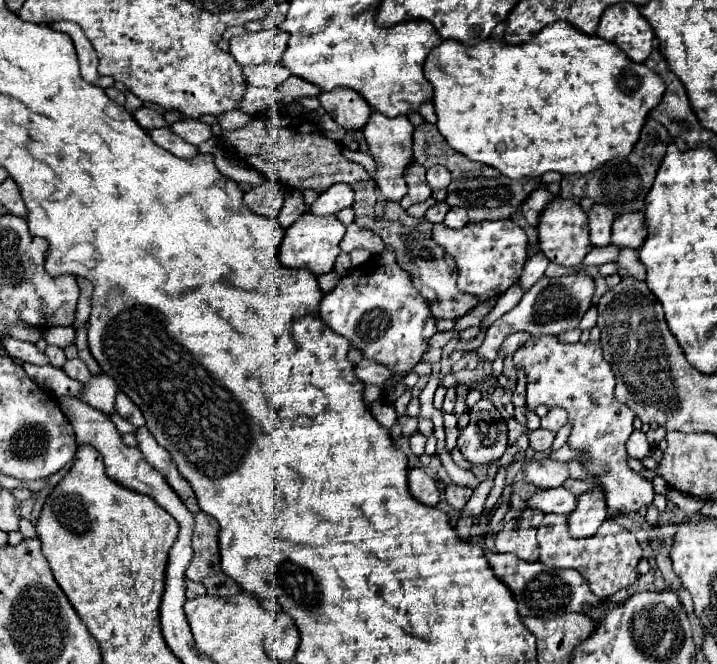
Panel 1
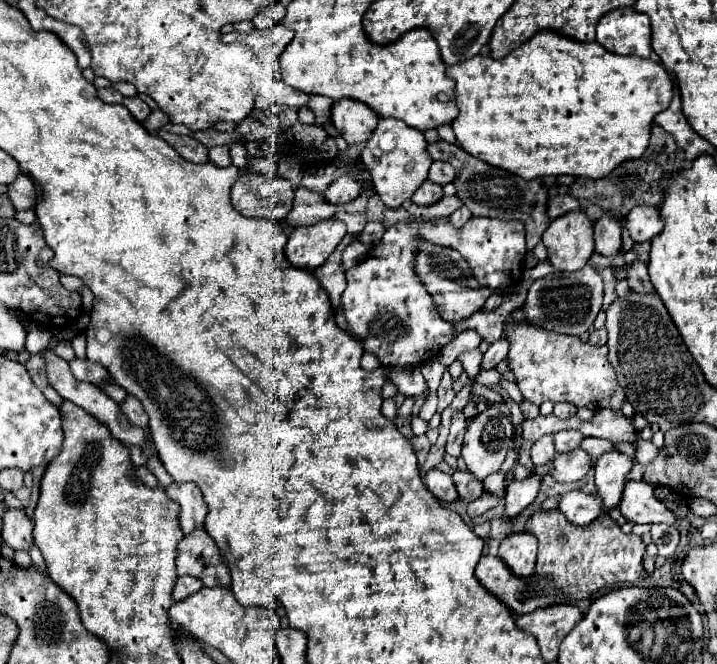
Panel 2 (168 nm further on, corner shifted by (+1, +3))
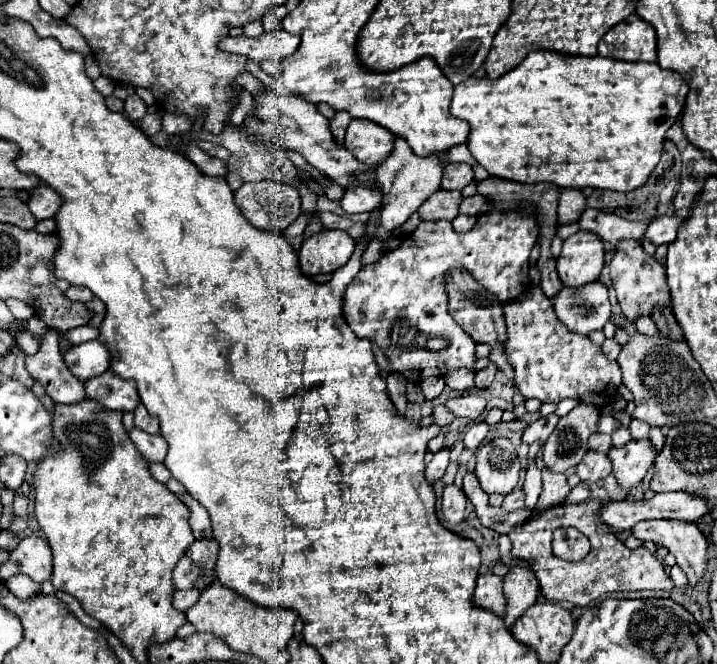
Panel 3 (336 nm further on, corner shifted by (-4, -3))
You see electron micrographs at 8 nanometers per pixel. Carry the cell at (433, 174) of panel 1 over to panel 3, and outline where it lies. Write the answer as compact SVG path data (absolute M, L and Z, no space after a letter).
M446 163L442 171L442 189L464 189L474 181L474 171L466 163Z

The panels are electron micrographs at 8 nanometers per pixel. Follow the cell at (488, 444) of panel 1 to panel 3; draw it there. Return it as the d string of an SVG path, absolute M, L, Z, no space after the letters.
M504 437L494 439L488 445L480 445L474 473L488 495L508 495L516 487L520 475L516 449L510 447L510 441Z

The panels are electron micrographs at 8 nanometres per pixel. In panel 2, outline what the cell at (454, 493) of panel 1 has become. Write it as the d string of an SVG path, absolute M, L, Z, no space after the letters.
M455 471L451 477L453 477L455 489L457 489L461 501L471 503L471 501L475 501L477 497L481 497L481 493L483 493L483 483L479 483L475 477L471 477L471 473L467 473L467 471Z

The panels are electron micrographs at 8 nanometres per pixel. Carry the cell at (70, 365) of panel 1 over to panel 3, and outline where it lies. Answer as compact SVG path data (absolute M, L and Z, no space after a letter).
M106 371L84 383L86 395L100 405L116 411L134 411L140 403L136 383L118 377L114 371Z

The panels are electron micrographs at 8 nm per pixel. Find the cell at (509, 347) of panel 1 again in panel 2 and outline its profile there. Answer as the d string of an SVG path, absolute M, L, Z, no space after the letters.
M505 337L491 343L483 355L483 369L493 369L499 361L503 361L507 357L507 351L509 351L509 341Z

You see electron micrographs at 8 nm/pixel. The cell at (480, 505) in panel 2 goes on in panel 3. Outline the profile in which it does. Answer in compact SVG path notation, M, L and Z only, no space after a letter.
M514 489L510 495L504 497L502 507L504 507L506 511L512 511L512 509L518 509L518 507L524 507L524 491L522 491L522 489Z

